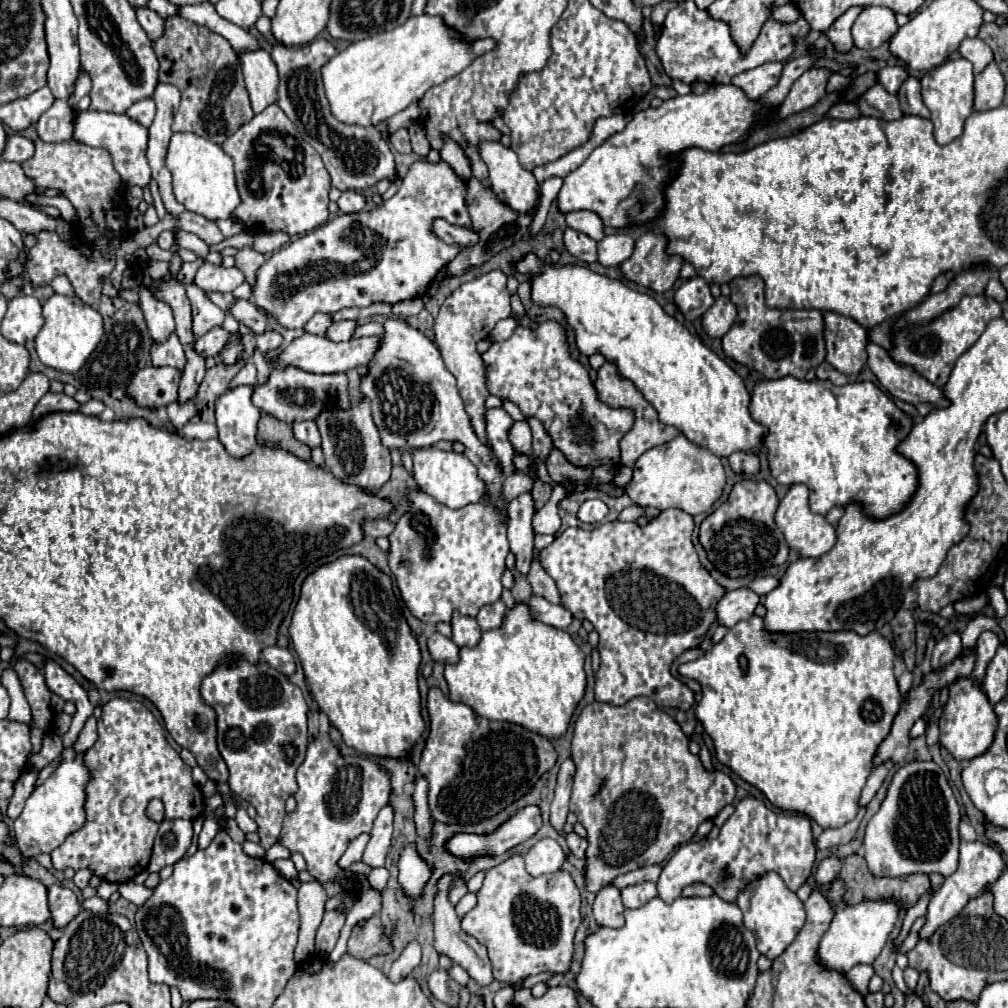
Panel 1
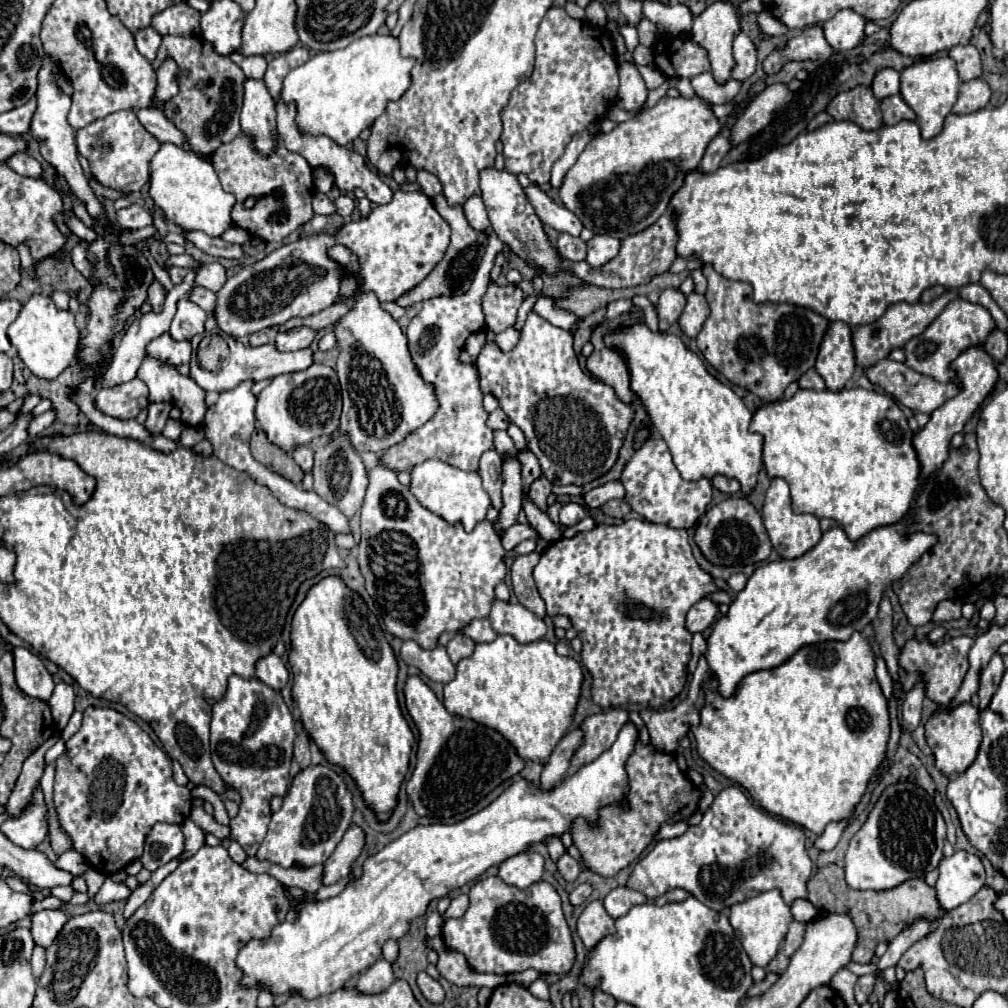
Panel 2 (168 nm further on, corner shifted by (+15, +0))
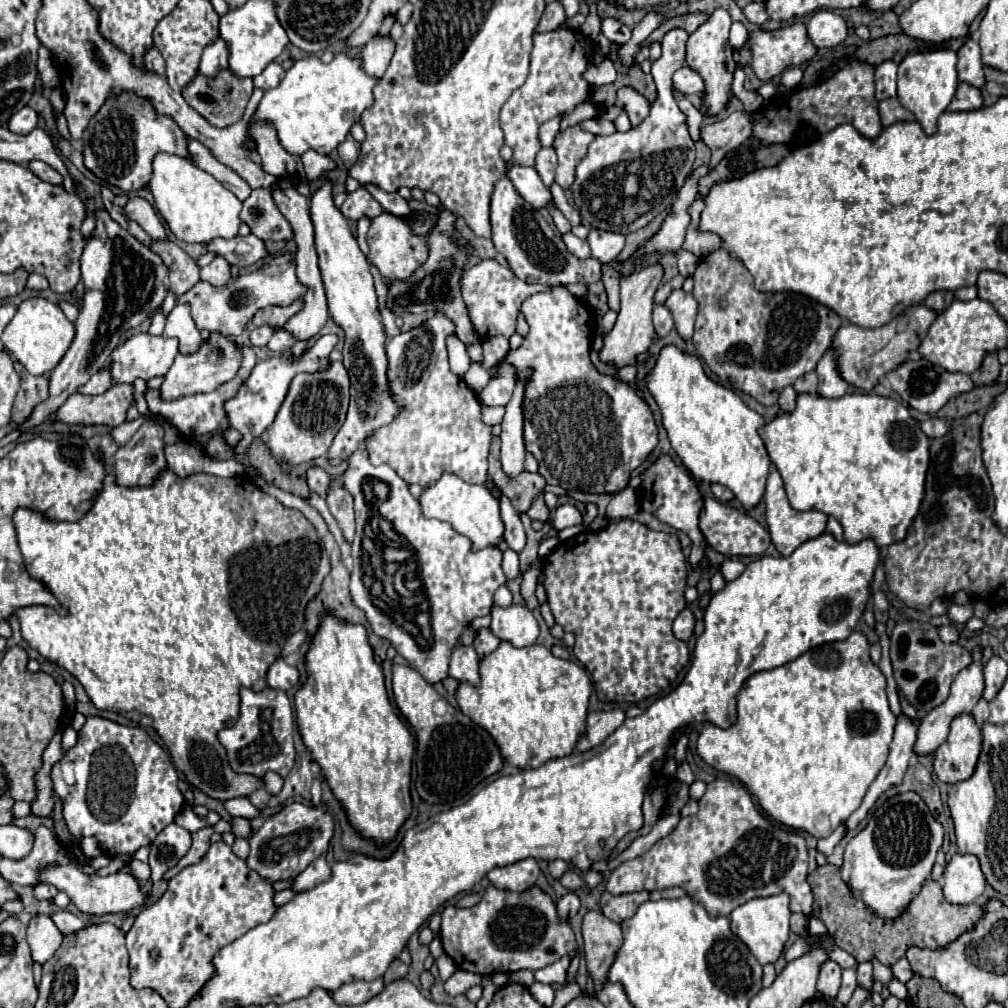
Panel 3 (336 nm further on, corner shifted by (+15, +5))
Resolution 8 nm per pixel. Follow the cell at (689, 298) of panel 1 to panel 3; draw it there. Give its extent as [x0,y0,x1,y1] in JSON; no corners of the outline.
[653,304,673,338]

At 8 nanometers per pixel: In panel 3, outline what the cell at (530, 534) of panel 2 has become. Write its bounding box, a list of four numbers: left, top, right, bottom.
[503,550,521,580]

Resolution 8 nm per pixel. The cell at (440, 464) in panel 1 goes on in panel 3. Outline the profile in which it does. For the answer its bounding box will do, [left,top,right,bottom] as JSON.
[421,474,505,550]

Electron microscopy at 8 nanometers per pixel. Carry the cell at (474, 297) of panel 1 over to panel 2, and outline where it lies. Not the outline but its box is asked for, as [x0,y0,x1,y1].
[381,195,503,471]

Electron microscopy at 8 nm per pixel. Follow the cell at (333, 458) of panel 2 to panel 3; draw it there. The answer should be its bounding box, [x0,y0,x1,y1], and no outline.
[327,476,355,544]

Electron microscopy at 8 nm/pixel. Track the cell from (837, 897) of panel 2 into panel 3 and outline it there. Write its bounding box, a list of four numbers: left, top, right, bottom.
[807,864,983,966]

